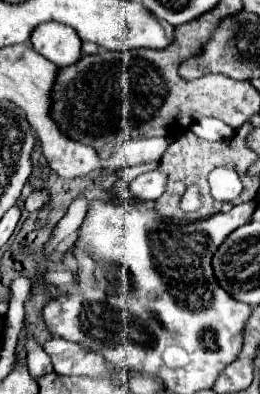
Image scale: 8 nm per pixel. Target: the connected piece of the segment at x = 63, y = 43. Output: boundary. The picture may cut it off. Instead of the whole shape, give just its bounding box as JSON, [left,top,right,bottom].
[30,22,82,68]

